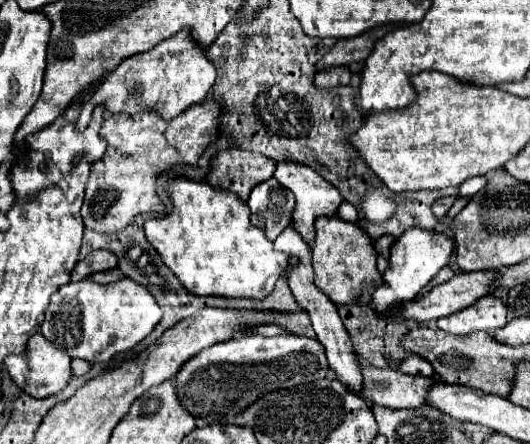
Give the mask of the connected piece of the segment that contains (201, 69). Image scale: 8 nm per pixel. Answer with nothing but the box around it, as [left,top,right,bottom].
[76,31,216,131]

